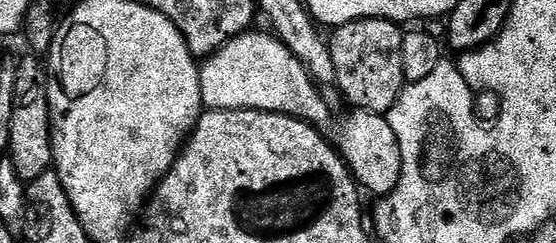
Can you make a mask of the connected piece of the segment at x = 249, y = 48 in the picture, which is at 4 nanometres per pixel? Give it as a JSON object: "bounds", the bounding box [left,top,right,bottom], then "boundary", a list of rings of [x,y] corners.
{"bounds":[199,30,331,130],"boundary":[[[248,30],[234,36],[225,46],[221,46],[212,56],[202,61],[199,82],[204,105],[211,110],[252,108],[258,112],[276,112],[282,116],[295,116],[298,120],[306,120],[308,124],[320,130],[326,129],[326,124],[331,120],[331,108],[323,101],[324,93],[313,83],[307,69],[279,41],[278,36],[266,36],[263,32],[255,31]]]}

